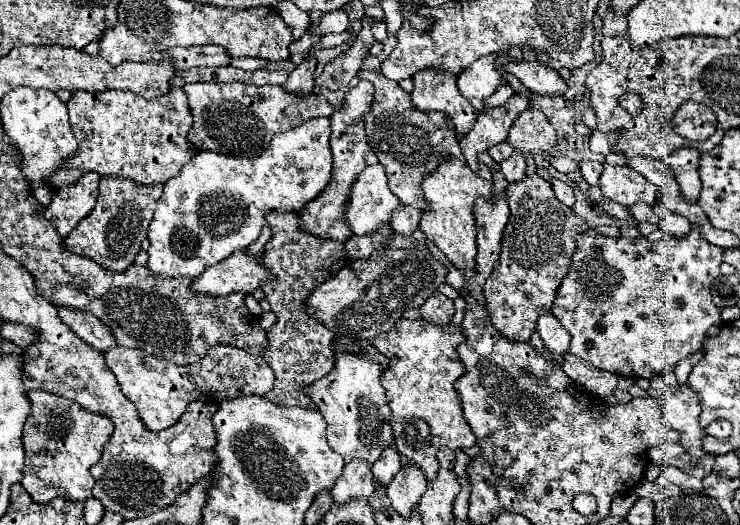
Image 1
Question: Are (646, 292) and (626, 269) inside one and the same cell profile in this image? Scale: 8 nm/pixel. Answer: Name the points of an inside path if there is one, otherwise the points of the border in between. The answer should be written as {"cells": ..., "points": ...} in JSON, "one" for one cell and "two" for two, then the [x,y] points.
{"cells":"one","points":[[644,293]]}

